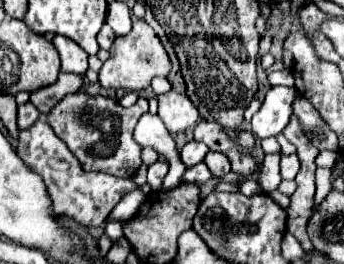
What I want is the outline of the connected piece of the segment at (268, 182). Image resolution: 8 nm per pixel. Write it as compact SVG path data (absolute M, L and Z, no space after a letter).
M281 152L268 154L260 165L258 183L266 193L276 190L282 180L279 168L281 155Z

